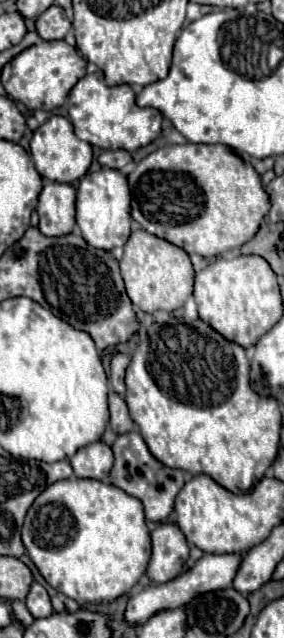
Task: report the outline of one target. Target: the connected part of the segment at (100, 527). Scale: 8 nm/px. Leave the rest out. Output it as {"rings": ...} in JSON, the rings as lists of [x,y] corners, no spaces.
{"rings":[[[79,477],[49,485],[33,501],[23,525],[23,545],[45,581],[79,605],[125,595],[145,573],[151,557],[143,503],[111,483]]]}

